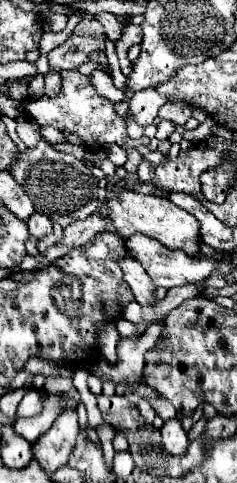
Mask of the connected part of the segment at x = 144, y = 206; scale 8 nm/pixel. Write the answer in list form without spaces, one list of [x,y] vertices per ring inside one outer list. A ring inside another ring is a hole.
[[[118,191],[110,195],[108,215],[122,239],[128,239],[136,233],[144,233],[148,237],[158,239],[168,249],[182,249],[186,255],[192,257],[200,255],[200,243],[202,243],[200,221],[164,197],[150,197],[136,191]]]

